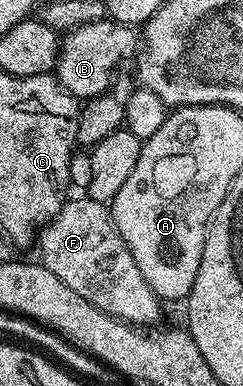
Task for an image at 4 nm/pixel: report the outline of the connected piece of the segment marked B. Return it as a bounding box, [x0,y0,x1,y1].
[54,19,138,99]

